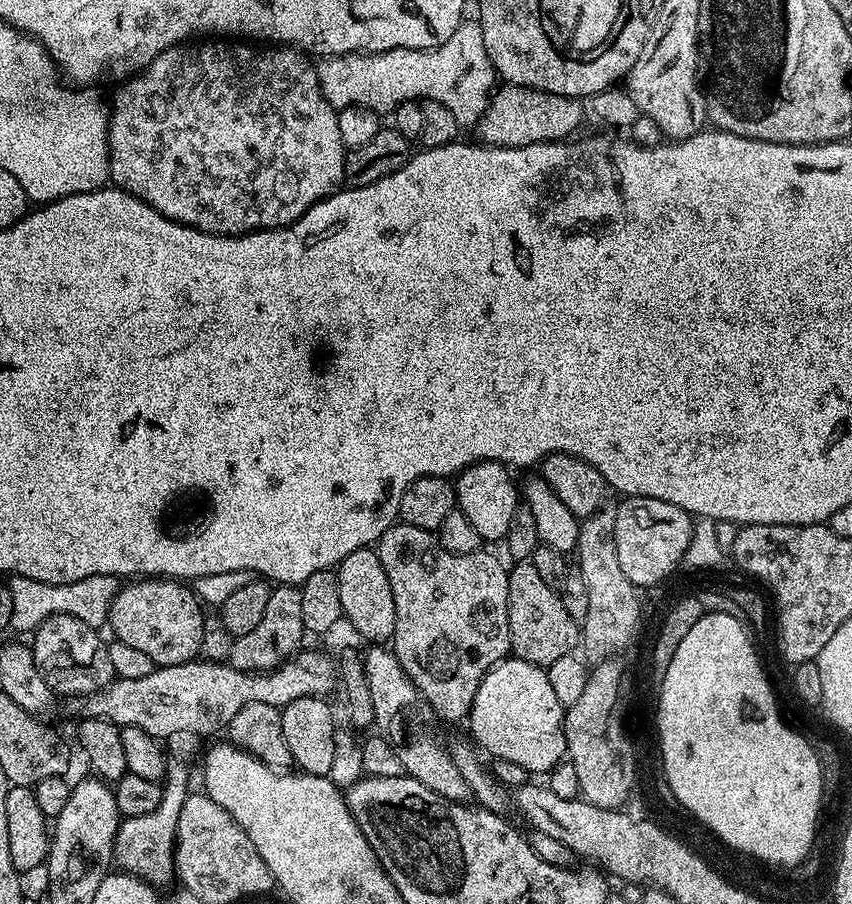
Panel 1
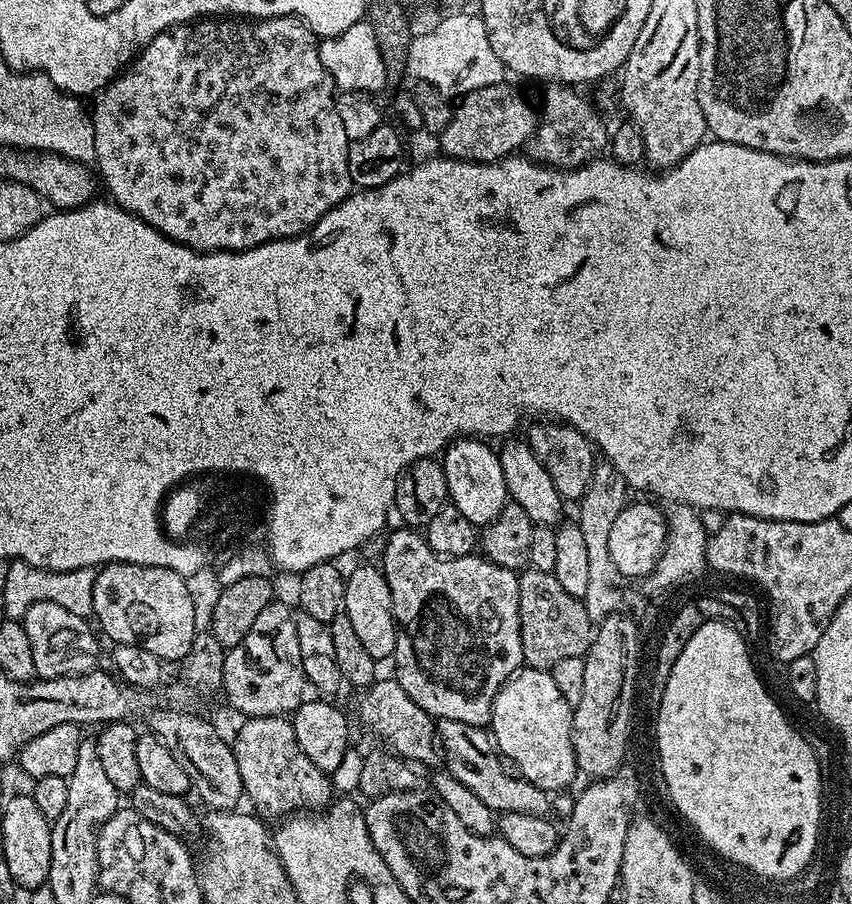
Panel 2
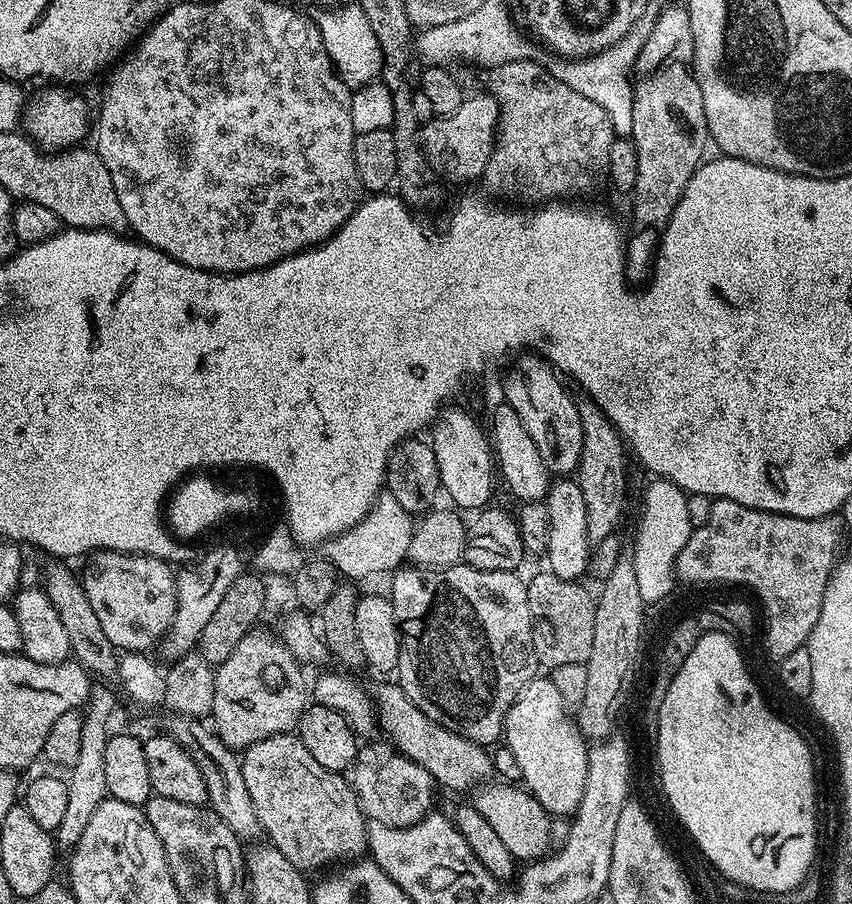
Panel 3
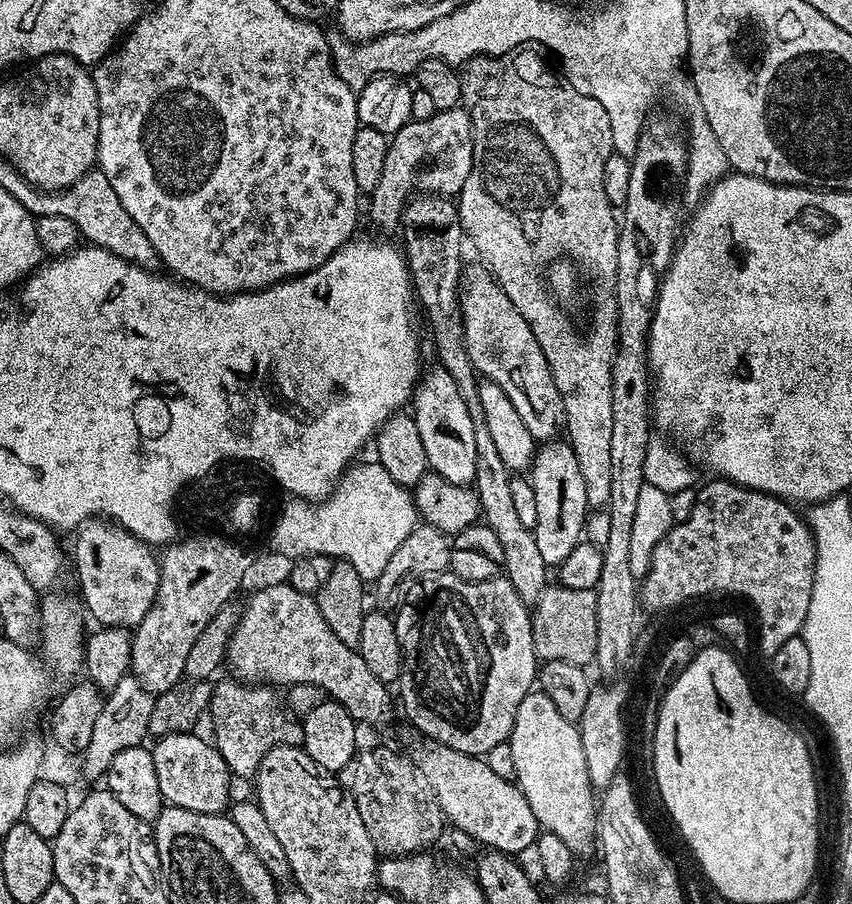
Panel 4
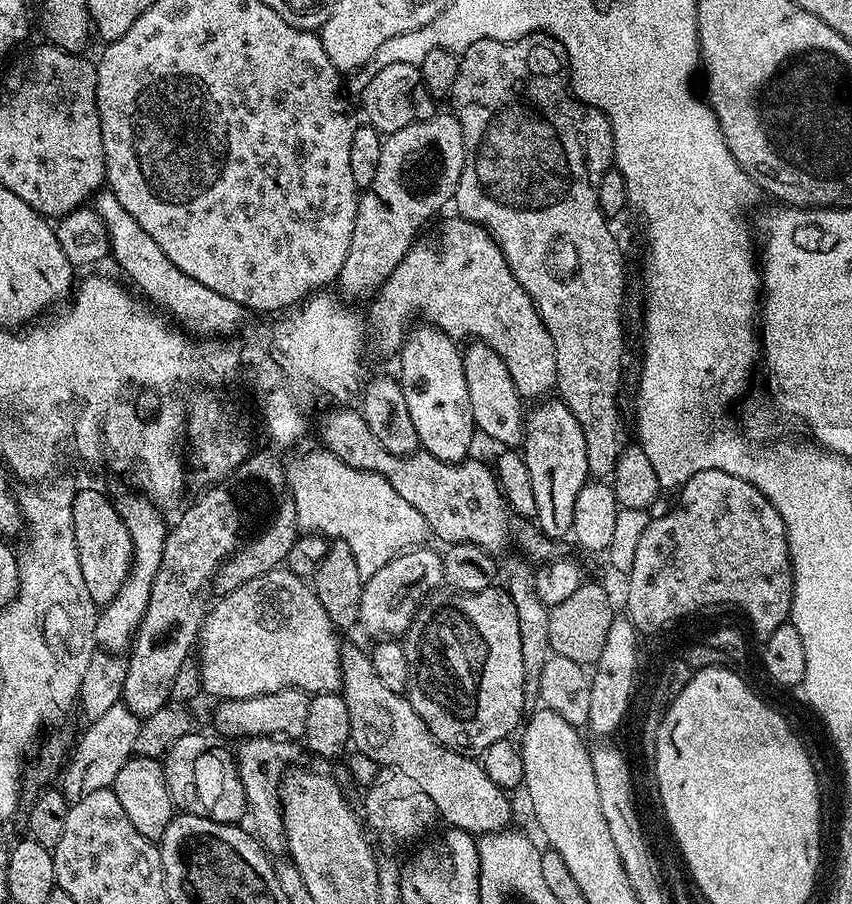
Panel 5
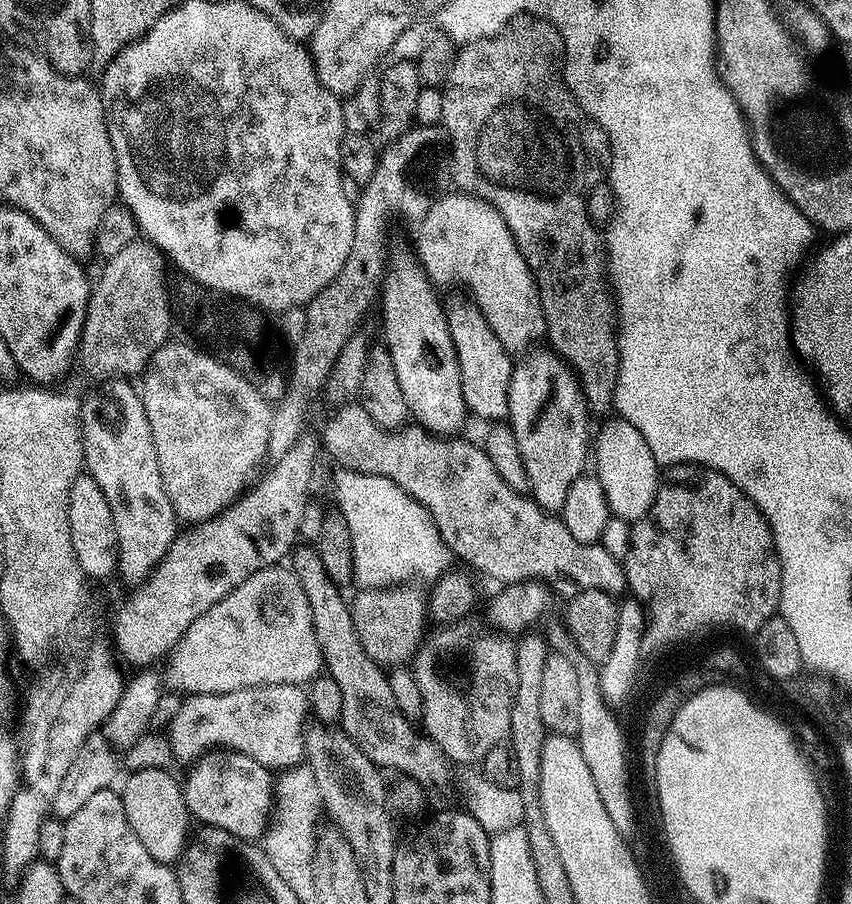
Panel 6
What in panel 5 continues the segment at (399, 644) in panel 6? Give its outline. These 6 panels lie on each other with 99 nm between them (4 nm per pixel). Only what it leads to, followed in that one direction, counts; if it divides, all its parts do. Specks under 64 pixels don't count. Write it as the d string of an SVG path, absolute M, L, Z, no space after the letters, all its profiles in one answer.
M428 547L409 548L365 579L359 627L365 628L372 638L403 637L418 615L416 607L429 599L428 591L444 584L444 557Z

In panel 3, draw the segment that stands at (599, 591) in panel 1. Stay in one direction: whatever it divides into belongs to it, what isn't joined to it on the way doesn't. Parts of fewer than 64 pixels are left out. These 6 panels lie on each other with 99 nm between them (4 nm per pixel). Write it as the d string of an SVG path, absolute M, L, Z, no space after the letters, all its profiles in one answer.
M591 402L580 404L582 418L582 458L574 476L582 490L582 502L586 502L586 526L593 545L617 531L616 523L624 512L624 456L626 448L616 427L602 414L600 407Z

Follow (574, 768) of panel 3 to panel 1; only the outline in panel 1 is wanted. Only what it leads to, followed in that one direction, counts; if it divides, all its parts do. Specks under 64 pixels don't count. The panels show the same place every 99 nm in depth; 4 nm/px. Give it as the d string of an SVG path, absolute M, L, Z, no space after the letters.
M509 658L501 660L484 675L478 694L474 694L466 724L472 727L471 739L485 753L488 751L489 757L518 762L518 766L530 774L547 774L565 759L568 751L564 737L565 711L541 665Z

